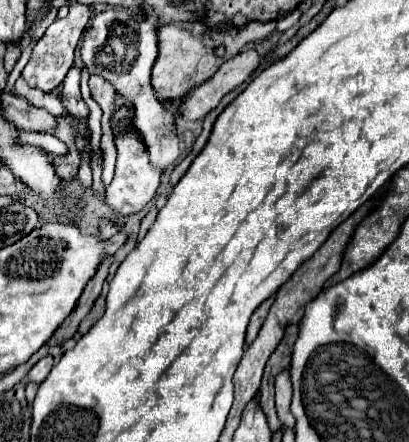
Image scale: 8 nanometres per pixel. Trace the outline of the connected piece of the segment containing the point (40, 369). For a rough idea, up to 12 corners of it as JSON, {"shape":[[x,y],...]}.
{"shape":[[45,356],[29,370],[27,380],[41,384],[53,368],[53,356]]}

